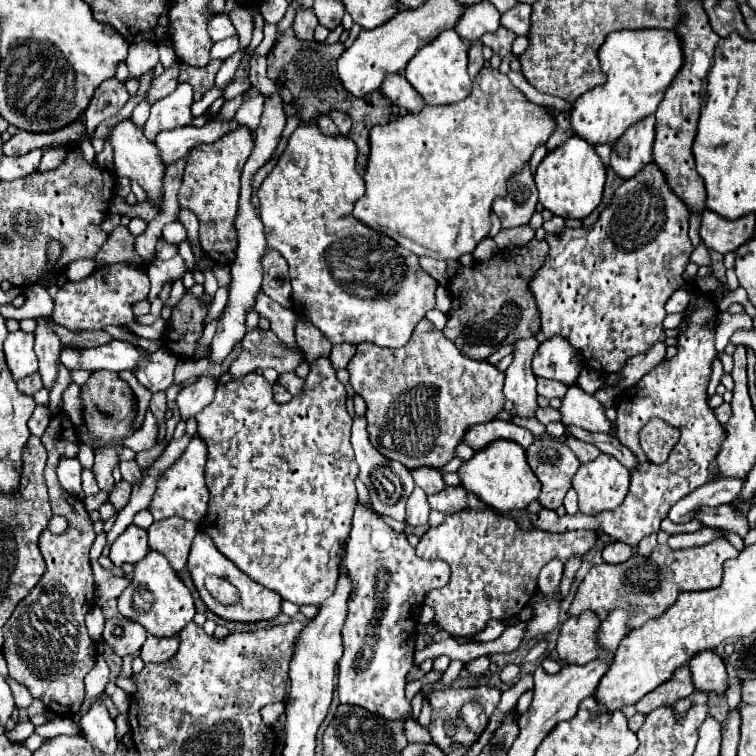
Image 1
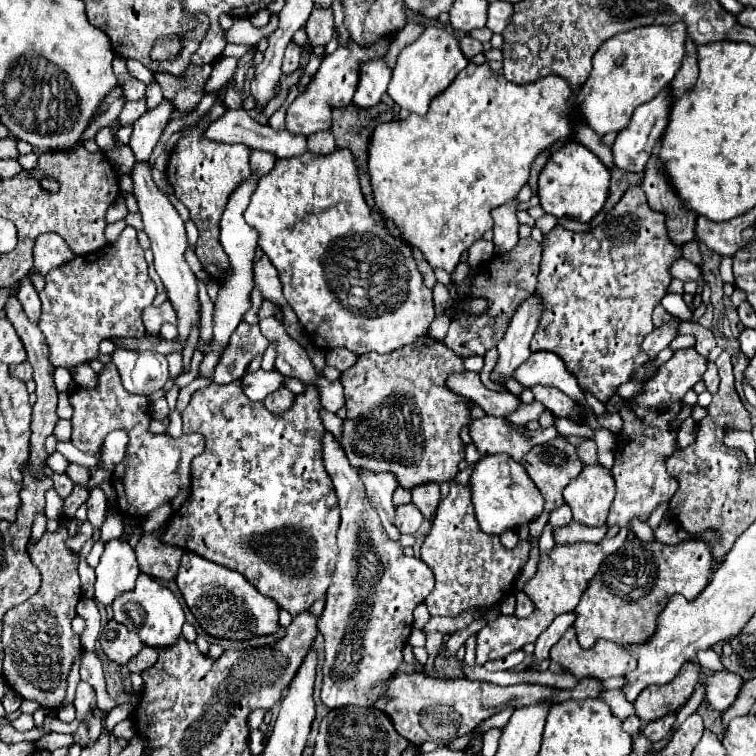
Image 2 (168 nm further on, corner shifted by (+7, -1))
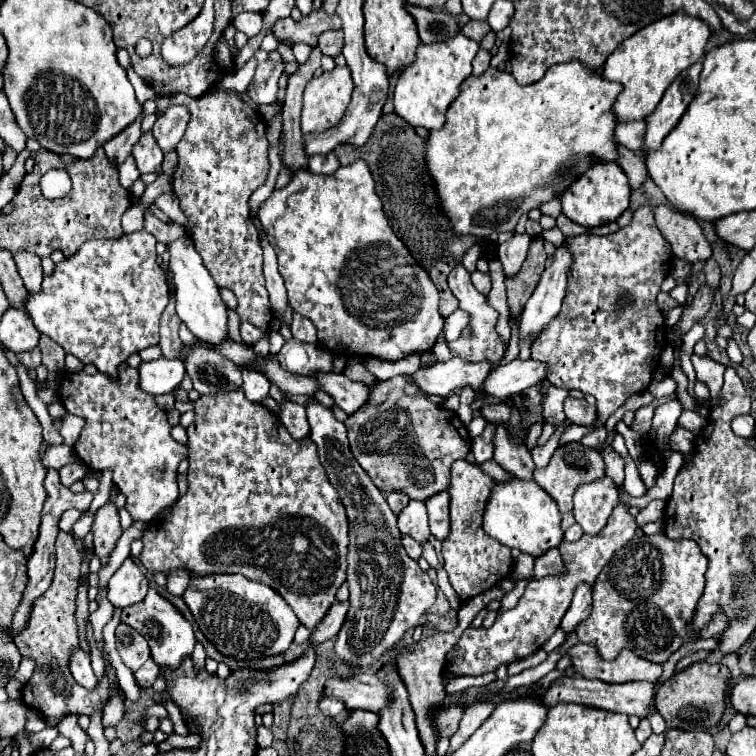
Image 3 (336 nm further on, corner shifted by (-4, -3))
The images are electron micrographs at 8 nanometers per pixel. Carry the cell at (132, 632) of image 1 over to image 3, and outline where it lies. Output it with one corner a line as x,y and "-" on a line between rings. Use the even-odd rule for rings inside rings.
120,623
116,629
116,641
118,641
118,653
126,667
136,671
142,663
150,659
150,649
146,639
136,633
132,627

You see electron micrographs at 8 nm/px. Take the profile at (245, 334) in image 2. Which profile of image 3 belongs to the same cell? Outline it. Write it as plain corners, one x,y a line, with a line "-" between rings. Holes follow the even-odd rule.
240,321
240,335
242,335
242,339
246,341
246,343
254,343
254,341
258,341
260,337
264,337
264,331
262,329
258,329
258,327
254,327
254,325
250,325
248,321

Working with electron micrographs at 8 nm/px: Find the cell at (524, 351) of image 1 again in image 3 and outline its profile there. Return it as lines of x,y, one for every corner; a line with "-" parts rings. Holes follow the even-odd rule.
568,243
556,247
552,265
544,269
540,275
540,283
534,289
532,297
524,305
522,323
520,323
520,339
538,337
546,323
550,323
562,307
562,299
566,295
566,277
572,265
572,253

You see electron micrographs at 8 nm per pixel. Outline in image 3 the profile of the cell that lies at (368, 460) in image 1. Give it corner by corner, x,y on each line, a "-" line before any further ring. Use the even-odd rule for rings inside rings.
404,535
404,537
402,537
402,545
404,545
406,553
408,553
414,561
418,561
418,559
422,557
422,545
420,545
420,543
416,543
412,537

